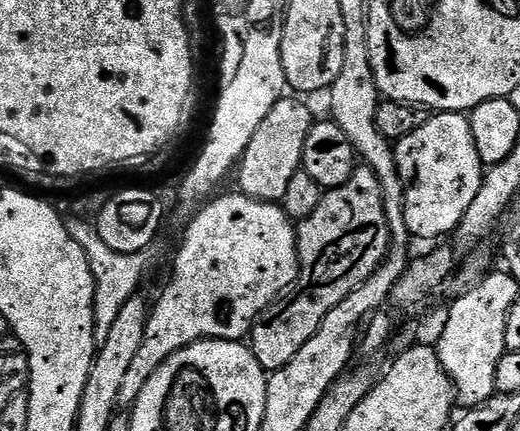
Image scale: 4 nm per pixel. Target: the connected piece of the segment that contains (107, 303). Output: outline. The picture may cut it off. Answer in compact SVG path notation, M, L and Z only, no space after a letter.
M69 217L65 221L67 231L79 247L83 247L83 255L87 255L87 263L91 267L91 275L95 279L95 295L93 296L93 334L98 346L107 343L107 331L111 331L111 323L123 311L127 299L138 296L141 284L145 276L161 261L160 244L154 243L149 248L138 253L120 253L111 251L103 239L99 239L96 224L81 221L78 217Z

